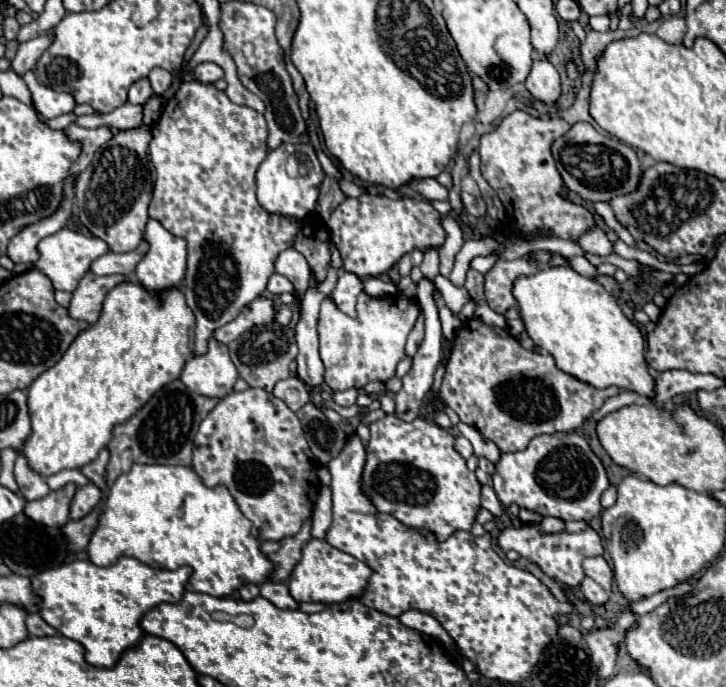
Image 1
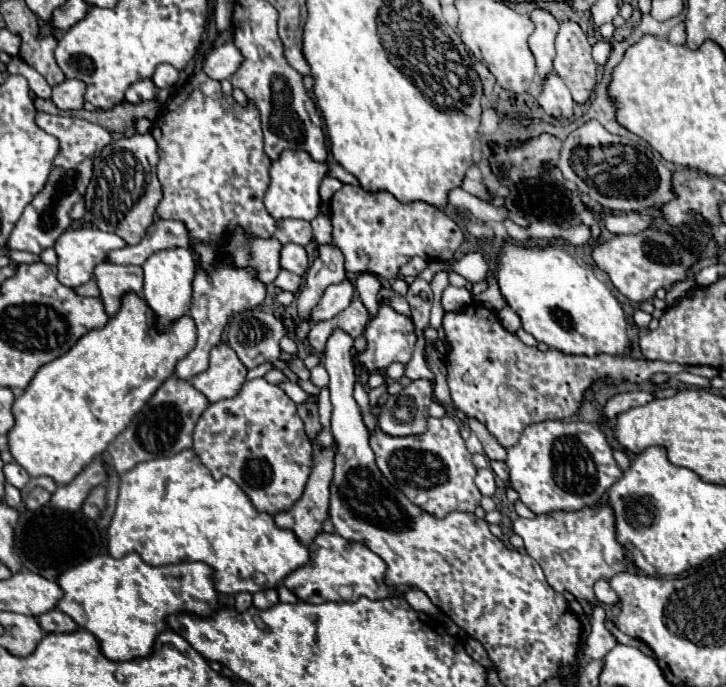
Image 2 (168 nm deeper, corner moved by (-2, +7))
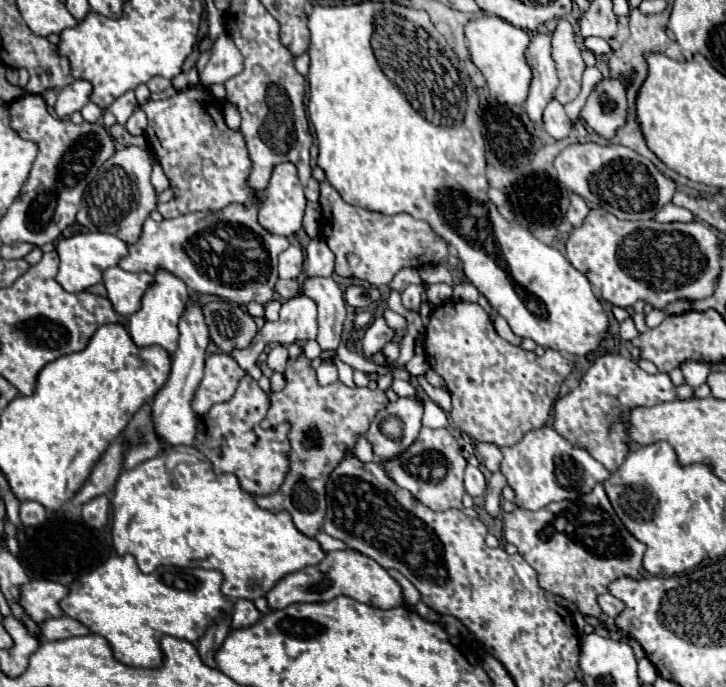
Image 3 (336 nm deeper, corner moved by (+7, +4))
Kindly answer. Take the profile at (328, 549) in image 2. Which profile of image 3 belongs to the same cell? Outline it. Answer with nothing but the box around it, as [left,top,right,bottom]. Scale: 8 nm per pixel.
[266,548,404,610]

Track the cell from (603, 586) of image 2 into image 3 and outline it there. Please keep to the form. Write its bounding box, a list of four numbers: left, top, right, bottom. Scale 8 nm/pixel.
[598,592,624,618]

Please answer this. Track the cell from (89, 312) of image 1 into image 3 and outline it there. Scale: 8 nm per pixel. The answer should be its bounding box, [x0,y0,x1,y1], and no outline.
[102,266,154,316]

